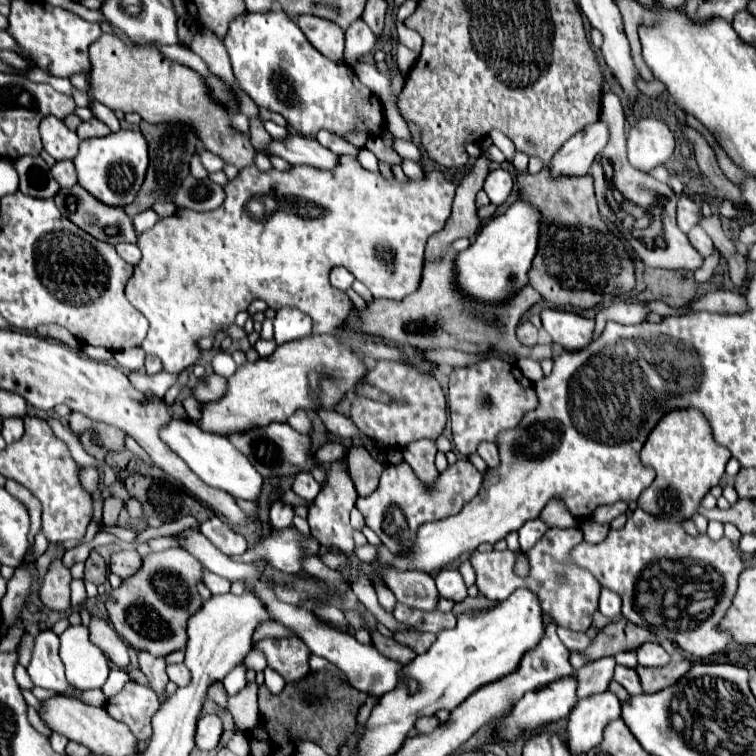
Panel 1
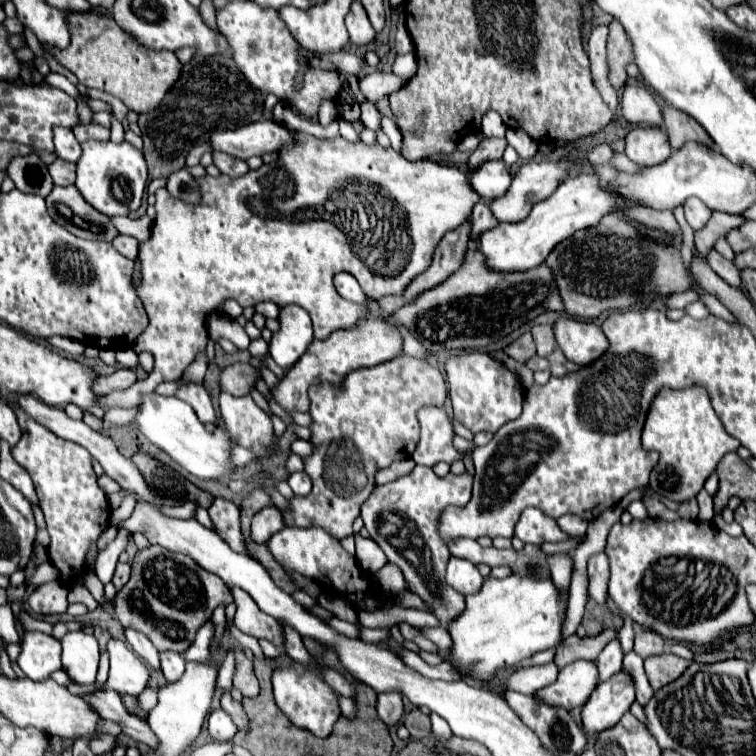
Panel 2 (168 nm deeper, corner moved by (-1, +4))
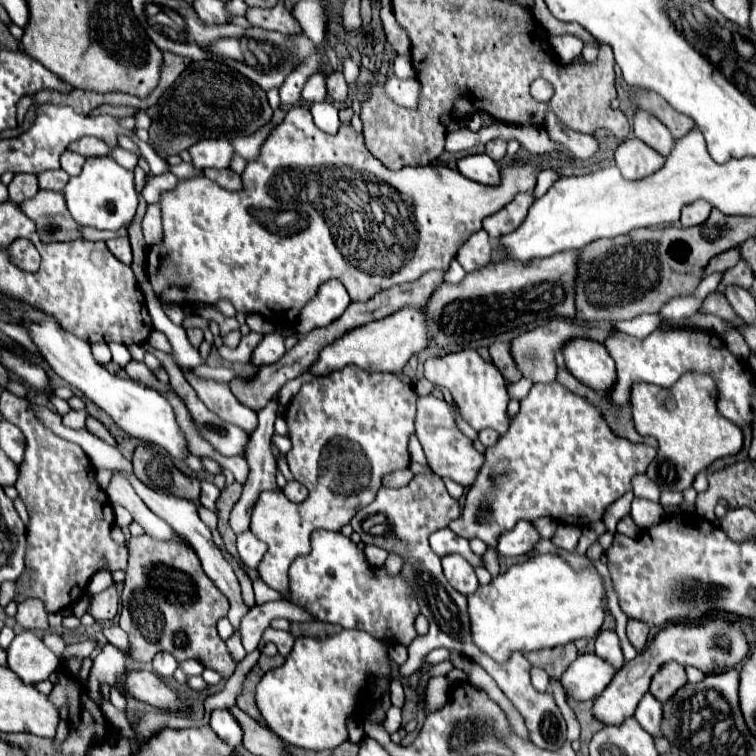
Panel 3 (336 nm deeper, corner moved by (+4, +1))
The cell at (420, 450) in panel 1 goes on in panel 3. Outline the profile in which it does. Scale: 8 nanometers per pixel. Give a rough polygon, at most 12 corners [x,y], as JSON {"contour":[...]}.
{"contour":[[434,395],[418,399],[416,435],[430,469],[472,487],[484,457]]}

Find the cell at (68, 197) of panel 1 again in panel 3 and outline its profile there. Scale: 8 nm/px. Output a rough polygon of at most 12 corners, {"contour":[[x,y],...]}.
{"contour":[[58,191],[18,205],[36,221],[40,241],[80,239]]}

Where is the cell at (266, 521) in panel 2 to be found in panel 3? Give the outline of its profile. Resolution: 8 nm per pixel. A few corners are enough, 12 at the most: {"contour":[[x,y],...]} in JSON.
{"contour":[[250,531],[238,535],[238,555],[248,569],[256,569],[266,545]]}

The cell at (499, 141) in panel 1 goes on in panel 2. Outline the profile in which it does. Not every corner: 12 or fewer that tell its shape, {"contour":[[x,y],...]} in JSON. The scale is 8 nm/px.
{"contour":[[497,112],[483,118],[483,136],[505,138],[507,126]]}

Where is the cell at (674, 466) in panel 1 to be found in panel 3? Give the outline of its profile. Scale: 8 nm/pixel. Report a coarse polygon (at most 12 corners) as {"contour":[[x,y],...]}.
{"contour":[[688,371],[668,389],[636,383],[636,431],[658,441],[646,475],[684,491],[742,449],[716,383]]}

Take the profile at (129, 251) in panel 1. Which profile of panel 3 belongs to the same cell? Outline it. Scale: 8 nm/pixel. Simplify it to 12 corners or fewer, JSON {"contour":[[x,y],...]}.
{"contour":[[128,237],[106,241],[110,253],[124,265],[132,265]]}

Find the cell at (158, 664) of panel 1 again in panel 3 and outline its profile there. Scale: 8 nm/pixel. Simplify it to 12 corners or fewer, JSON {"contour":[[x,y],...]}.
{"contour":[[104,627],[108,643],[122,651],[130,649],[128,635],[118,627]]}

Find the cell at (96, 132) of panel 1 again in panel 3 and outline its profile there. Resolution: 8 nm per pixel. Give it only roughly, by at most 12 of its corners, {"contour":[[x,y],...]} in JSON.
{"contour":[[82,137],[68,145],[82,157],[108,155],[104,141]]}

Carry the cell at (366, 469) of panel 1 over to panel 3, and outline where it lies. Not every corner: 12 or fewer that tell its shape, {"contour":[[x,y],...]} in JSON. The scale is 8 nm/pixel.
{"contour":[[394,471],[384,479],[384,485],[404,487],[412,481],[412,471]]}

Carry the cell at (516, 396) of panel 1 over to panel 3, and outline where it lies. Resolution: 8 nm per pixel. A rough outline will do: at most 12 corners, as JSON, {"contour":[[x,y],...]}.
{"contour":[[474,349],[424,363],[476,431],[508,431],[500,371]]}

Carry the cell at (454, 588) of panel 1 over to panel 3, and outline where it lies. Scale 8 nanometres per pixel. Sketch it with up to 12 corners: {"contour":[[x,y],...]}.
{"contour":[[456,553],[442,557],[448,583],[462,595],[478,587],[474,567]]}

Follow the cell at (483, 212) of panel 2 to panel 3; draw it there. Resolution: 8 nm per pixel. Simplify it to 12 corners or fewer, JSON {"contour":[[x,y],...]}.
{"contour":[[484,229],[460,247],[456,259],[466,273],[492,259]]}

